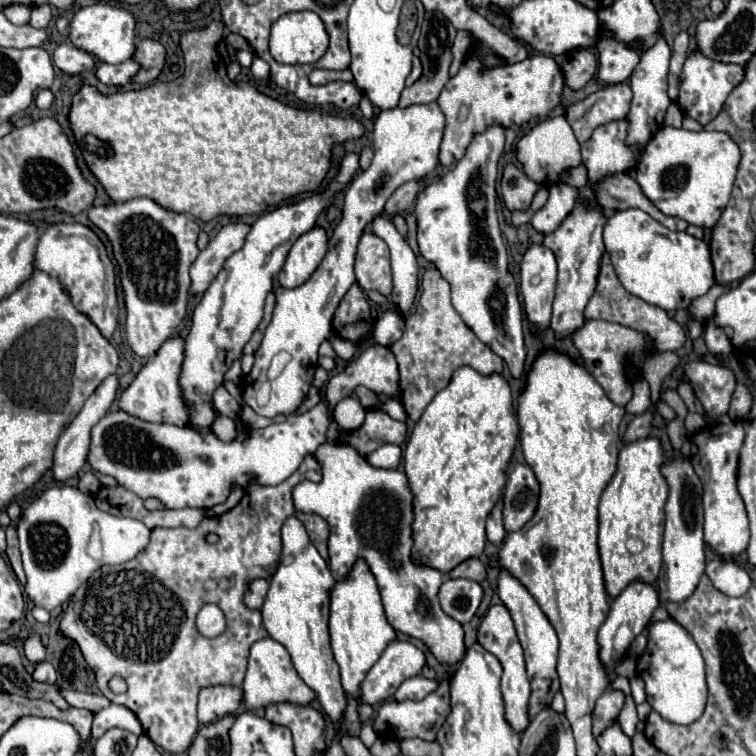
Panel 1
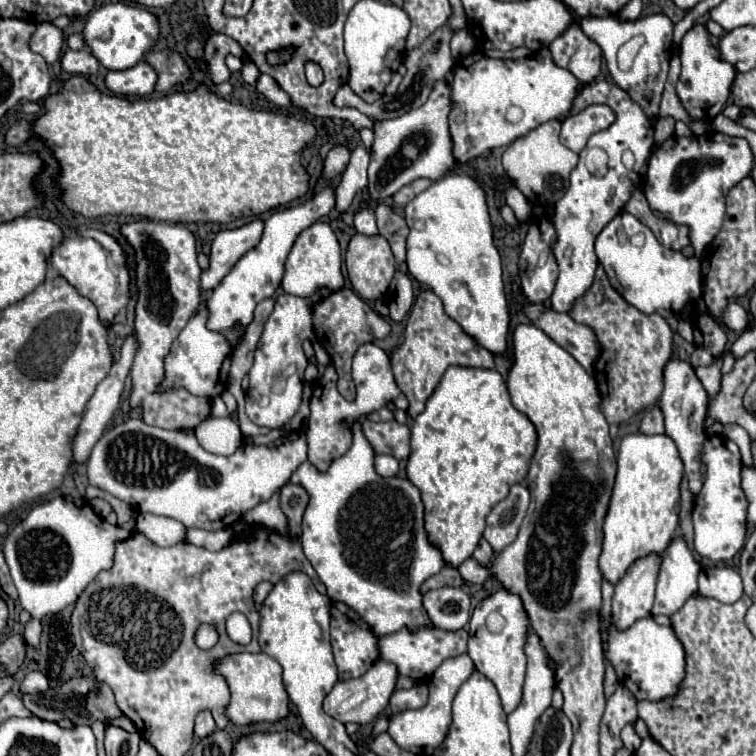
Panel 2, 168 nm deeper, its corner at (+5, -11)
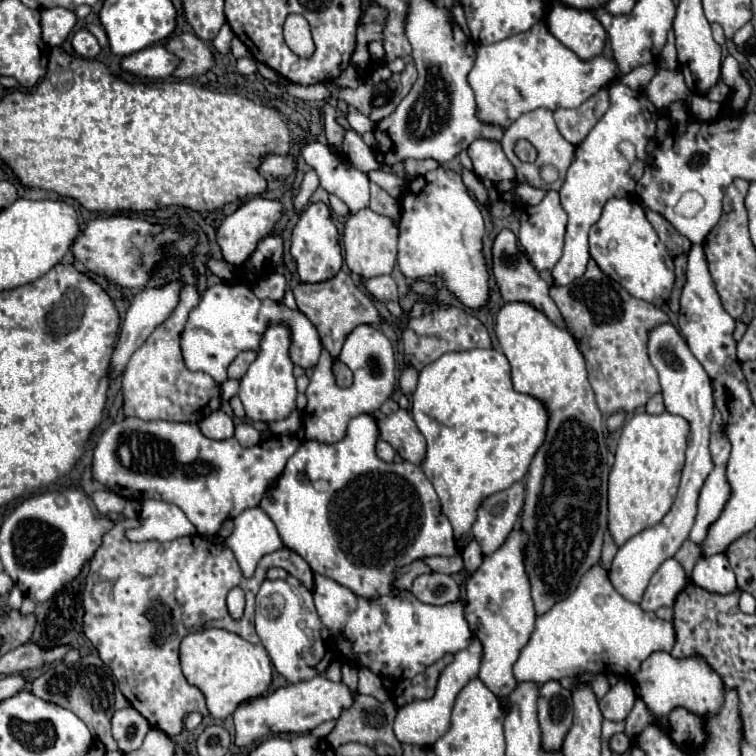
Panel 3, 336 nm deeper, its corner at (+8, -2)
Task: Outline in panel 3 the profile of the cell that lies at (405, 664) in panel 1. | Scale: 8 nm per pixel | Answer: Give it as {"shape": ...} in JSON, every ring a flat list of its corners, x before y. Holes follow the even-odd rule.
{"shape":[[324,675,314,677,310,681,280,687,274,693,266,693,262,697,246,701,236,709,236,745,244,747,266,733,310,733,320,723,338,719,340,713,348,711,348,707,352,707,354,703,354,697,356,693,350,691,350,687,346,687,342,681,334,683]]}

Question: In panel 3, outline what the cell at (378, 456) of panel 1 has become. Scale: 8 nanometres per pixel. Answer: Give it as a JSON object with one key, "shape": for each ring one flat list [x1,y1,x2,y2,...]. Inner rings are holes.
{"shape":[[378,441,378,443,376,443,376,455,378,455,382,461,392,463,392,461,394,461,396,451,392,449,392,445,390,445,390,443,386,443,386,441]]}

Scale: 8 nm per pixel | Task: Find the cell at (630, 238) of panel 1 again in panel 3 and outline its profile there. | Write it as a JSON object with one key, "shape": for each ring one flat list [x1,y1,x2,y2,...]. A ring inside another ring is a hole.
{"shape":[[610,199,604,205,602,217,590,229,590,255,598,267,618,281,632,297,662,305,668,303,674,287,674,259,672,269,666,263,666,247,648,223,642,207,632,199]]}

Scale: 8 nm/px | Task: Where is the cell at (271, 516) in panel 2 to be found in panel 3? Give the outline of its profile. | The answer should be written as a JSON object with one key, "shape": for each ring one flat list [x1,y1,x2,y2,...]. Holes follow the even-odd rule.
{"shape":[[358,415,350,421,348,425,348,433,342,441,338,443,332,443,332,445,326,445,326,443,318,443,318,441,304,441,300,445,300,449,288,459,282,475,278,477,278,485,276,487,270,487,266,491,266,495,262,497,260,501,260,509,268,513,268,517,272,519,272,523,276,525,278,533,280,533,280,539,286,547,294,549,296,553,300,553,306,563,312,567,314,573,320,573,328,579,334,579,336,583,348,587,354,595,360,595,368,601,372,599,378,599,380,595,398,595,400,589,392,583,392,579,396,579,396,567,404,567,412,561,418,561,418,559,424,559,424,557,430,557,430,555,456,555,464,545,462,541,456,541,454,539,454,533,452,533,452,525,450,521,442,515,440,511,440,503,438,503,438,497,436,497,436,491,434,487,430,485,430,481,424,477,422,469,418,465,412,465,412,463,384,463,382,459,376,457,374,453,374,447,376,447,376,441,378,441,378,427,376,427,376,421,370,417,370,415]]}

